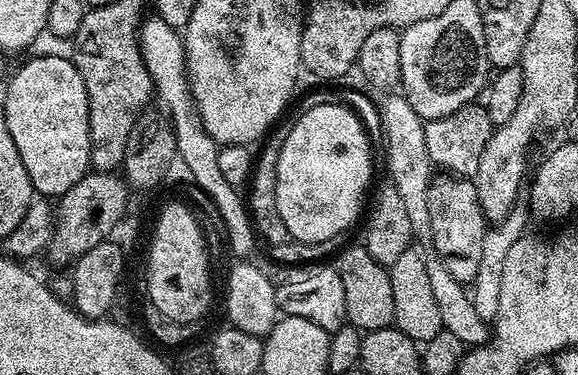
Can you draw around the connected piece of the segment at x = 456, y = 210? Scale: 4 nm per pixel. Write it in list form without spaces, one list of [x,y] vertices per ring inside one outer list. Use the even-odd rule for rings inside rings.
[[[459,176],[433,177],[430,196],[431,249],[446,264],[450,276],[463,284],[471,284],[478,276],[478,263],[482,260],[482,240],[486,219],[482,204],[478,202],[475,181]],[[444,177],[444,178],[440,178]]]

